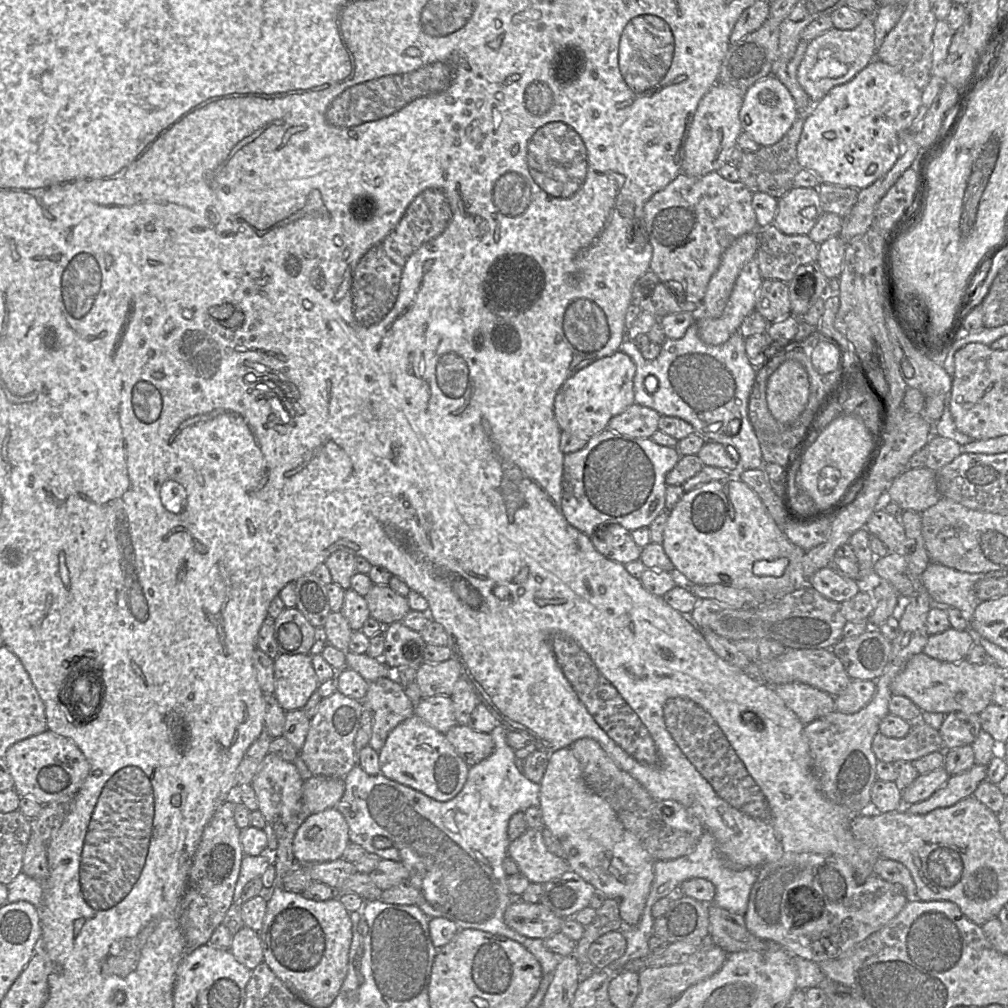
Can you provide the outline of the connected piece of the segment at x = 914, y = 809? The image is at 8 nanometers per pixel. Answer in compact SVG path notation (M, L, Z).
M974 764L968 770L951 775L946 783L929 798L905 806L911 814L925 814L936 808L949 807L972 796L978 785L987 778L987 766Z

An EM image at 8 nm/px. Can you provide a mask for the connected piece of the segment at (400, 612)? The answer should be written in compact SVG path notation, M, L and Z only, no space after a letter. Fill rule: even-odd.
M374 584L364 596L370 616L383 627L401 621L411 610L407 597L397 593L387 585Z

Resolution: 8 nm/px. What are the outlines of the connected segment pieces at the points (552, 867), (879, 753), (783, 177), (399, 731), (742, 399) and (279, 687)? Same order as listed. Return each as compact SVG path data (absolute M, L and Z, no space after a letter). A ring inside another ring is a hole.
M527 828L520 837L509 842L507 852L531 883L545 884L570 870L564 858L547 849L540 829Z
M922 716L911 722L911 729L902 738L894 738L883 735L880 732L873 738L872 750L880 761L893 763L897 760L914 762L915 760L934 751L946 751L939 729L935 729L925 721Z
M797 117L786 134L771 146L760 146L753 153L743 153L736 166L741 181L752 193L763 192L776 199L781 198L792 188L795 175L802 169L797 160L797 144L804 124L803 117Z
M415 714L389 733L383 748L379 751L379 764L381 774L388 779L440 802L453 799L461 791L469 770L469 766L456 753L445 735Z
M692 323L680 339L666 338L661 351L654 360L646 360L635 346L634 340L625 339L620 350L626 353L635 363L634 403L651 408L661 416L678 417L694 428L695 433L705 441L720 443L726 447L729 456L738 463L741 471L762 468L764 465L760 445L748 416L748 402L756 376L754 368L745 351L745 338L737 332L725 343L708 345L698 335L695 323ZM653 375L658 380L655 392L648 392L645 387L647 376Z
M280 654L274 659L274 697L287 712L302 709L318 689L311 654Z

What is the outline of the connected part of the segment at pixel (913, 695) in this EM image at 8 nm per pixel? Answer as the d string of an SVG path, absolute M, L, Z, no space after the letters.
M923 652L915 654L891 683L892 695L911 699L923 712L964 712L980 714L993 703L994 687L1004 672L996 664L973 664L966 659L943 662Z

